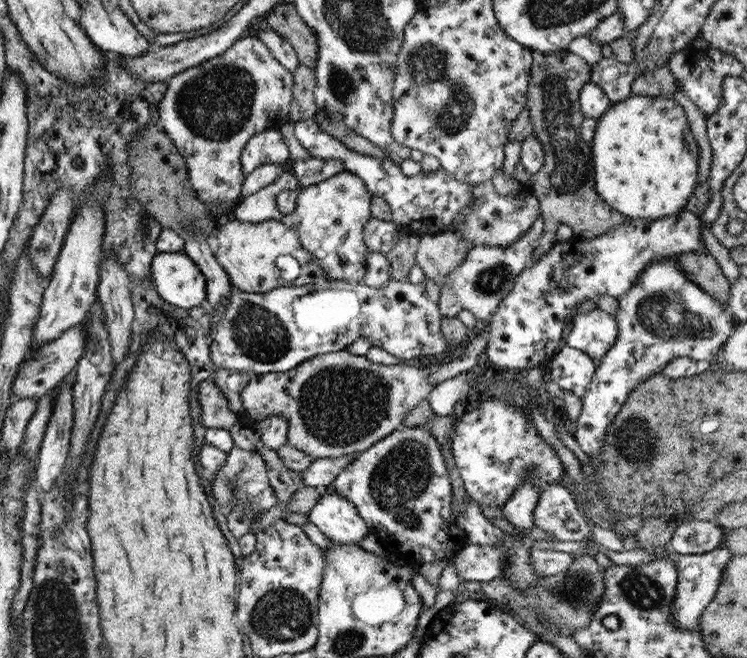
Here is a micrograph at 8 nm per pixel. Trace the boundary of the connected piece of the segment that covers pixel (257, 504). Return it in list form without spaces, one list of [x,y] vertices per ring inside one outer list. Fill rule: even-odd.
[[[234,447],[226,454],[223,465],[215,471],[215,475],[211,476],[210,487],[217,506],[225,515],[235,504],[251,504],[251,508],[257,508],[259,513],[277,504],[277,496],[269,486],[265,464],[255,450],[243,451]]]

